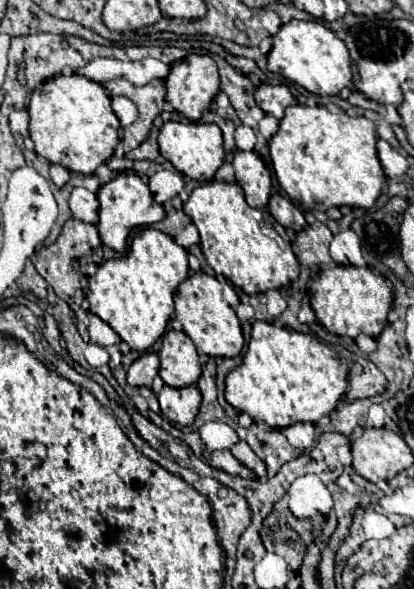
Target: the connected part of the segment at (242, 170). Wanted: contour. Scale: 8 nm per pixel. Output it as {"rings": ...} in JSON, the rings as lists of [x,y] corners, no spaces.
{"rings":[[[236,150],[232,166],[236,172],[236,184],[240,184],[246,194],[246,202],[252,208],[264,208],[272,190],[272,174],[260,156],[256,152]]]}

